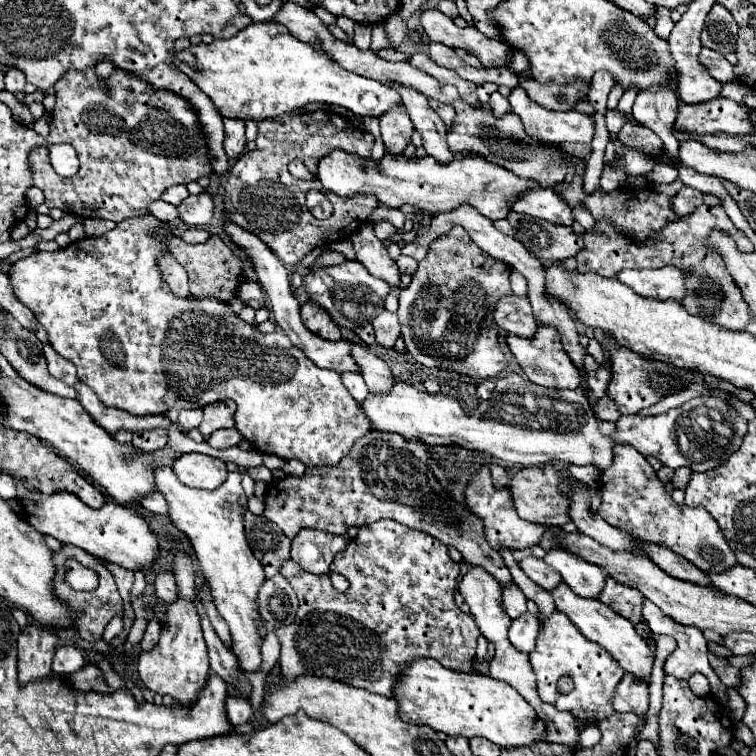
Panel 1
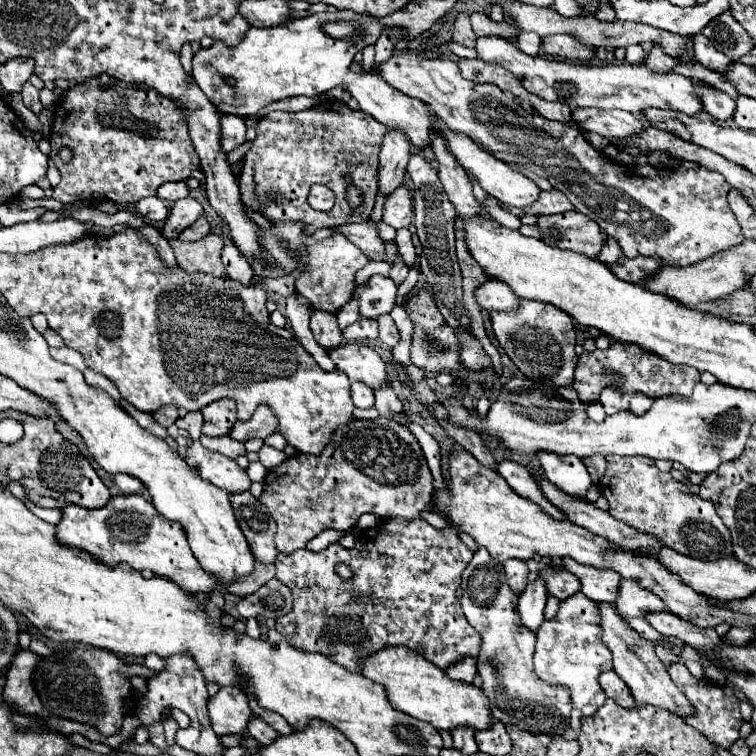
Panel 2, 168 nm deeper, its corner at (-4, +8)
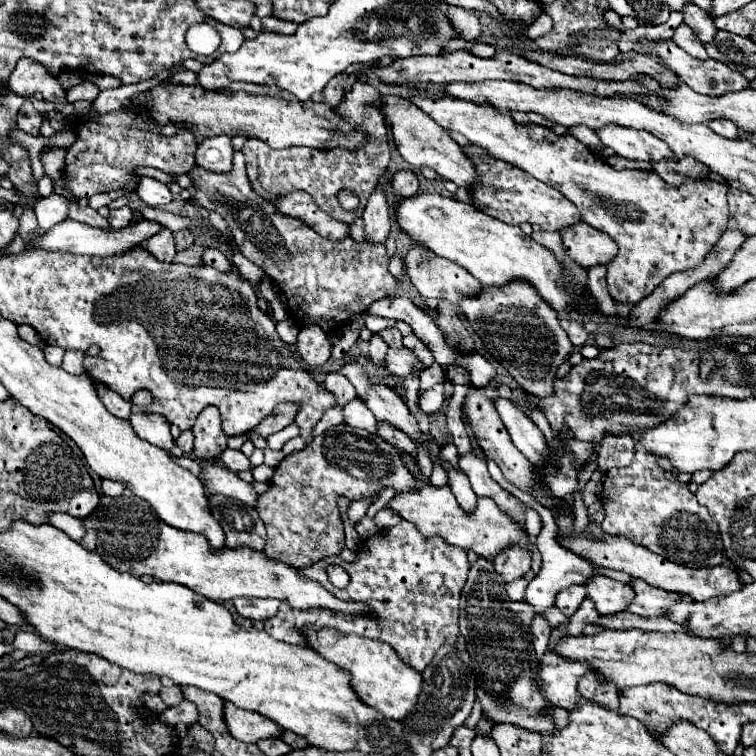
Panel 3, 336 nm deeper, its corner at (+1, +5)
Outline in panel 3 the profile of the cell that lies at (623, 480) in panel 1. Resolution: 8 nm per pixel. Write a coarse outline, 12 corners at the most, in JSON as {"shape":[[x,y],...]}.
{"shape":[[636,445],[602,529],[684,567],[726,561],[686,483]]}

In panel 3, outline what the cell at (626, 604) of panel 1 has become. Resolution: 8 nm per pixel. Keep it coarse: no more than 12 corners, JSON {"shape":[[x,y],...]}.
{"shape":[[632,579],[636,597],[628,611],[654,617],[676,601],[690,601],[680,593],[650,587]]}

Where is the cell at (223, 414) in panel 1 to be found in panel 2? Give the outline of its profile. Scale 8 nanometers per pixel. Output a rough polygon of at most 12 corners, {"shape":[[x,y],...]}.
{"shape":[[223,398],[201,410],[203,434],[225,436],[237,422],[235,402]]}

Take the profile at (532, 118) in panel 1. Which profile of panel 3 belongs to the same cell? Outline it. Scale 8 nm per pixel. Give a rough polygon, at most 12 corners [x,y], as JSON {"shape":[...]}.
{"shape":[[602,129],[598,137],[620,157],[656,163],[674,159],[646,131]]}

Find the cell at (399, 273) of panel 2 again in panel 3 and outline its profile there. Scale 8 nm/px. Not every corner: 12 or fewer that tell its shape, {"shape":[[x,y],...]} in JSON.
{"shape":[[188,171],[242,255],[326,333],[400,285],[384,245],[328,241],[230,173]]}

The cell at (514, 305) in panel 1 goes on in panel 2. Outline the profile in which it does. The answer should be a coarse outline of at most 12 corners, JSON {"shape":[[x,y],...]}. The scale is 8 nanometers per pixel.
{"shape":[[499,280],[475,292],[483,310],[515,312],[521,298]]}

